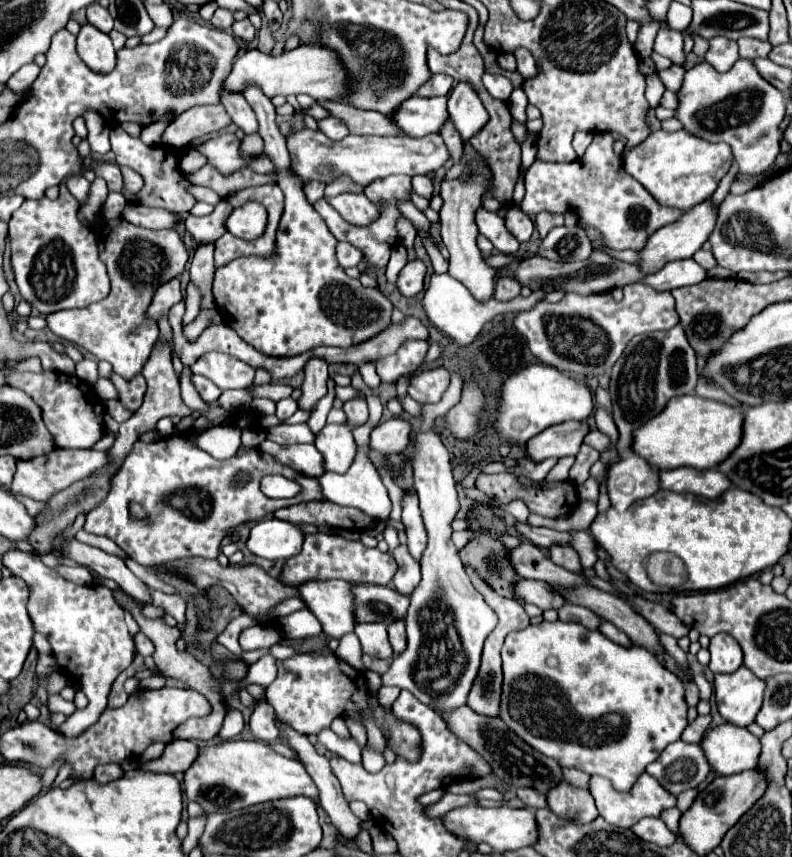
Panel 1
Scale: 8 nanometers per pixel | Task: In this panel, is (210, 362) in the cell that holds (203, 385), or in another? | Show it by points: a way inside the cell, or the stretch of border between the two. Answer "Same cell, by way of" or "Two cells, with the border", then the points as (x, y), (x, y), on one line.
Two cells, with the border (192, 374), (199, 374), (203, 377), (207, 377), (207, 379), (210, 379), (214, 383), (214, 386), (216, 386), (216, 388), (221, 389), (222, 392)

